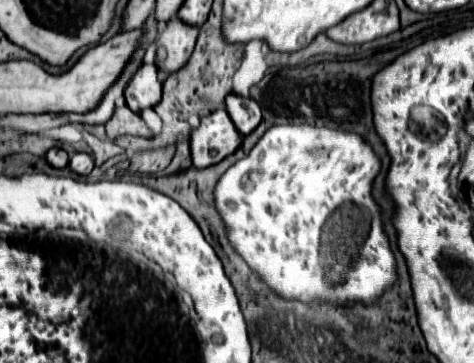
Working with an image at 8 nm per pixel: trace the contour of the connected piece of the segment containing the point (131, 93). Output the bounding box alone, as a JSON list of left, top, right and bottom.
[124,64,162,112]

